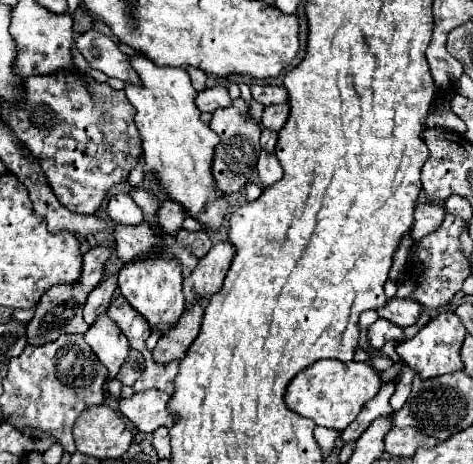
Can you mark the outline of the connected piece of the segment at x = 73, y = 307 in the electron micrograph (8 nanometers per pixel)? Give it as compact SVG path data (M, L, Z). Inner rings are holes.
M98 245L92 247L84 253L84 261L82 261L82 277L76 283L70 285L54 285L52 289L48 289L42 299L40 305L32 317L32 321L28 323L28 343L30 345L44 345L48 341L58 339L62 333L84 333L88 329L84 317L82 317L82 309L86 303L88 293L102 281L102 271L104 271L104 263L110 257L110 247L108 245Z

